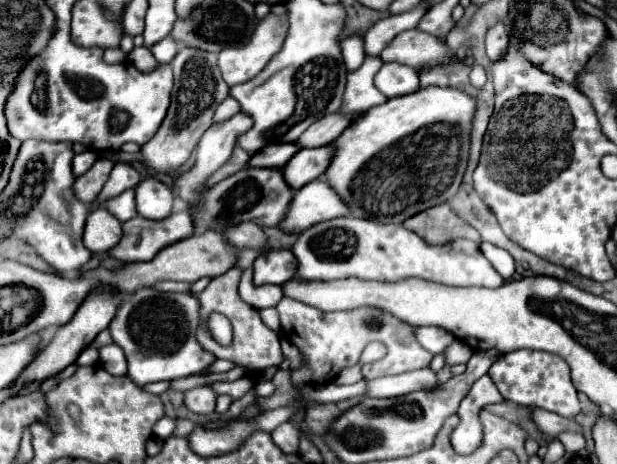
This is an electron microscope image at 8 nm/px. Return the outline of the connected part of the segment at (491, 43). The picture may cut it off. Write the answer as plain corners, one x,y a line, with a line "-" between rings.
498,21
496,25
492,25
492,29
488,29
488,37
486,37
486,53
490,61
498,61
506,53
506,47
508,47
506,25

